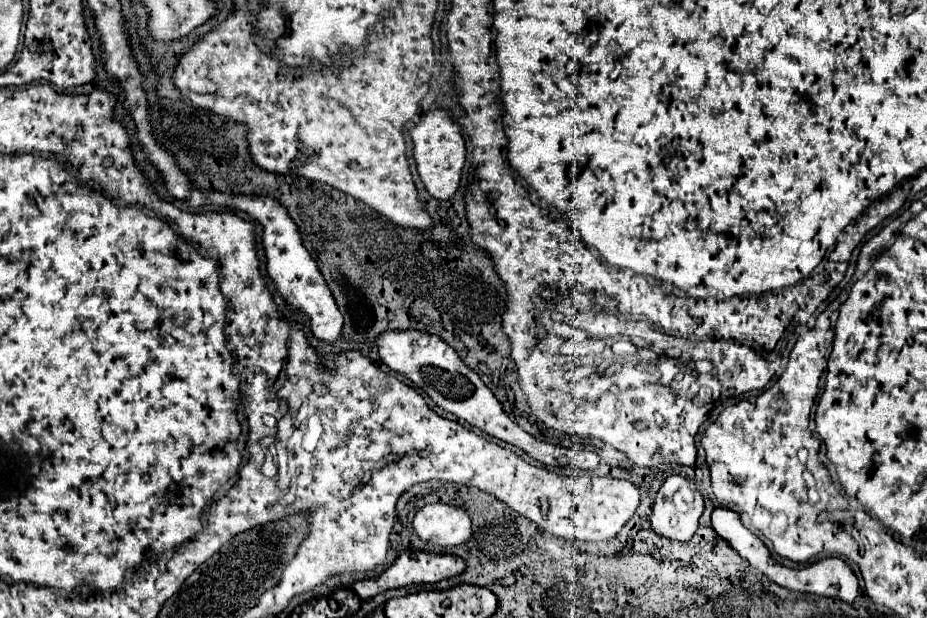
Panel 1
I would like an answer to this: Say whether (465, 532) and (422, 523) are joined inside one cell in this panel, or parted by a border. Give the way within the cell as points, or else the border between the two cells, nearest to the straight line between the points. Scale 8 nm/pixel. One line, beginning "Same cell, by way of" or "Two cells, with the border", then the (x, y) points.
Same cell, by way of (447, 535)

